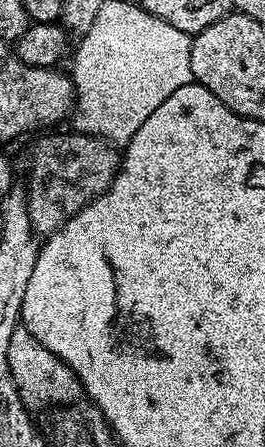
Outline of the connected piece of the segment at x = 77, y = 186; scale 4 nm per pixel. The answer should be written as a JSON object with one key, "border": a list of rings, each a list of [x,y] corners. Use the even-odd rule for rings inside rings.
{"border":[[[53,134],[45,138],[33,150],[33,159],[29,162],[29,183],[23,186],[27,200],[27,212],[31,216],[31,224],[38,235],[48,236],[71,216],[75,216],[93,198],[97,198],[112,184],[117,175],[119,154],[104,137],[91,134]]]}

